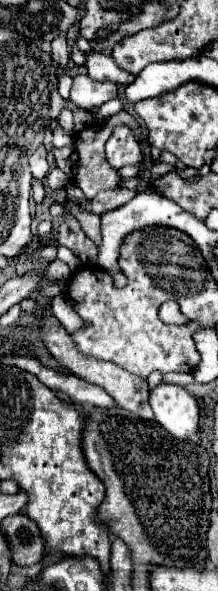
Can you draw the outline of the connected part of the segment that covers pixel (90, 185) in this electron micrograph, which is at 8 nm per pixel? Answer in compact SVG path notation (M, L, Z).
M119 112L119 114L111 116L109 120L99 122L99 124L91 124L91 126L87 126L83 132L77 134L75 146L77 146L77 152L79 152L79 162L77 162L77 170L79 170L79 172L77 172L77 176L75 176L75 182L79 184L79 188L83 190L83 194L85 194L87 200L95 198L95 194L101 192L101 190L115 190L115 188L121 184L121 178L119 178L117 170L115 170L113 166L109 166L109 162L107 162L107 158L105 158L105 142L107 142L107 138L111 136L113 128L119 126L119 124L127 124L127 126L137 134L137 138L141 140L141 128L139 128L137 120L135 120L129 112Z

